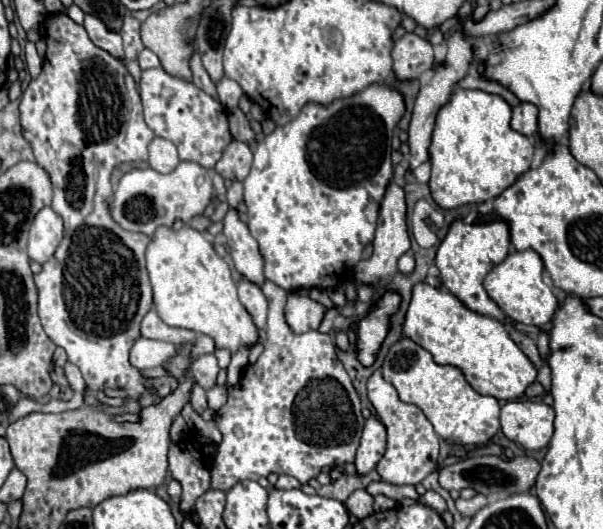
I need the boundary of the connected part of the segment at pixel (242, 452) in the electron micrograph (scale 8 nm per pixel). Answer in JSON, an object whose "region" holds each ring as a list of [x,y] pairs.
{"region":[[[265,282],[261,290],[269,300],[269,316],[265,326],[267,342],[257,362],[249,364],[239,384],[229,390],[227,404],[219,410],[219,418],[215,416],[223,440],[217,446],[217,454],[209,470],[213,490],[229,492],[241,480],[259,480],[261,476],[269,476],[271,472],[287,474],[297,478],[301,484],[307,484],[309,480],[317,478],[319,470],[323,470],[325,466],[347,464],[355,460],[365,424],[365,418],[361,416],[361,400],[343,364],[337,360],[331,336],[317,330],[305,334],[291,332],[283,316],[287,290],[279,288],[275,282]]]}

